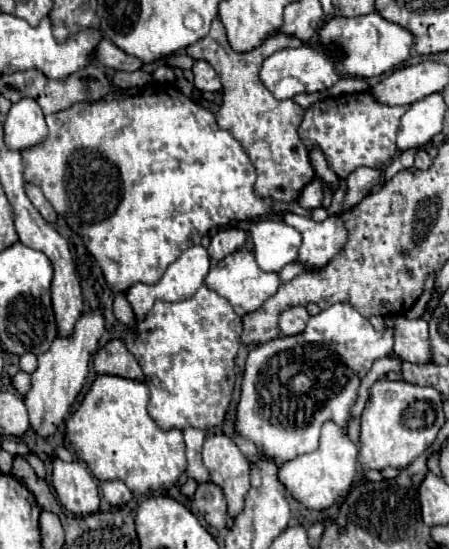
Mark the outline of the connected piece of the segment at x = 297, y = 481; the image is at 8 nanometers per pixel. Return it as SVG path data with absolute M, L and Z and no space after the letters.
M325 421L321 427L319 449L307 455L299 455L291 461L285 461L279 469L279 479L293 493L293 497L309 509L327 509L335 503L339 495L343 495L355 475L357 475L357 445L351 441L347 431L333 421Z

